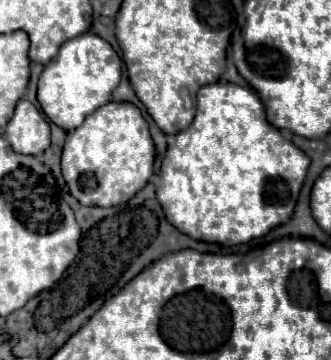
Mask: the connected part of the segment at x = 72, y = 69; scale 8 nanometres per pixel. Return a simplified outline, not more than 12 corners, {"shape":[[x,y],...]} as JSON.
{"shape":[[96,34],[62,44],[38,80],[50,122],[78,128],[110,102],[122,60]]}

